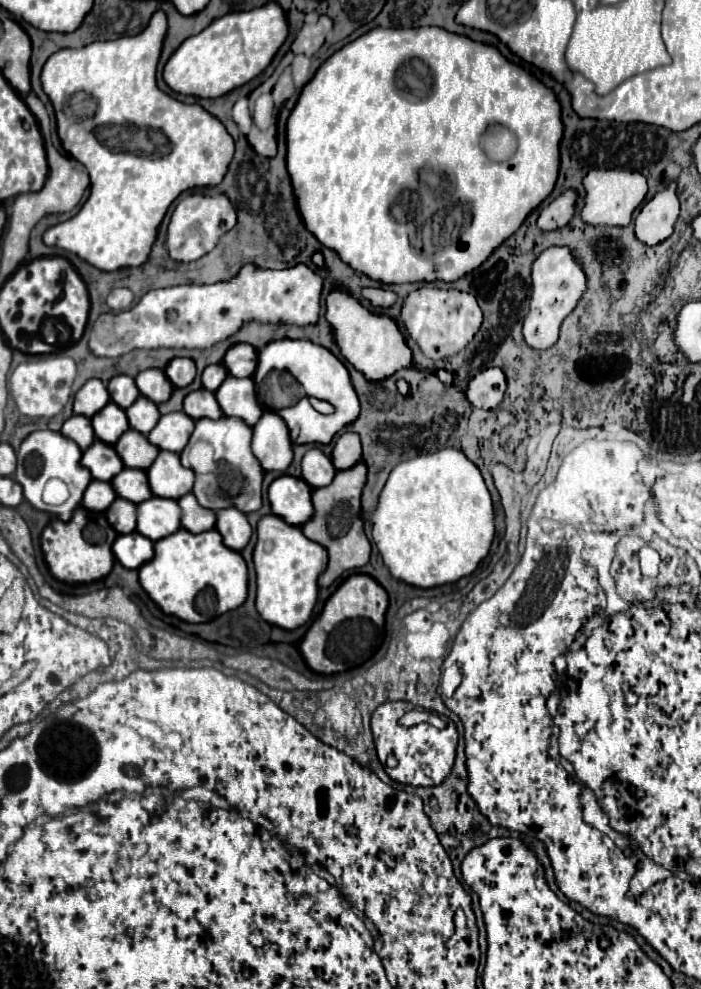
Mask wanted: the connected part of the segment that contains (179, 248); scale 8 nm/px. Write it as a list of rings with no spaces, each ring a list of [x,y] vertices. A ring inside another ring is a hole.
[[[189,194],[185,196],[173,210],[171,222],[167,226],[165,246],[173,260],[197,260],[211,252],[221,234],[235,226],[235,210],[231,202],[223,194],[205,196],[205,194]]]

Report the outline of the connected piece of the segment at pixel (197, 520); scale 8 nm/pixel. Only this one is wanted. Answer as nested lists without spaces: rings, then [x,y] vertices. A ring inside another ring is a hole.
[[[185,494],[179,498],[181,506],[181,526],[191,534],[201,534],[205,530],[213,530],[215,526],[215,512],[203,508],[193,494]]]

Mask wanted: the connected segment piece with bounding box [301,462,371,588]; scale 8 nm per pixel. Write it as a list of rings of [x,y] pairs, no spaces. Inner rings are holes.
[[[359,462],[357,466],[353,466],[353,470],[337,472],[337,476],[329,486],[321,490],[313,490],[315,514],[305,526],[301,526],[301,530],[309,540],[321,544],[329,554],[329,564],[319,578],[319,588],[331,586],[345,570],[361,568],[369,562],[371,544],[363,532],[363,522],[361,522],[361,492],[365,486],[365,478],[367,478],[365,464]]]

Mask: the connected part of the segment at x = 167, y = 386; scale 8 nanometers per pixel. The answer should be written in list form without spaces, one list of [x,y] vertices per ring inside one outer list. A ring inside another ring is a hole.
[[[149,368],[149,370],[141,372],[135,378],[135,384],[137,384],[139,392],[155,404],[167,402],[173,392],[173,386],[171,386],[169,378],[165,378],[165,372],[157,370],[157,368]]]

